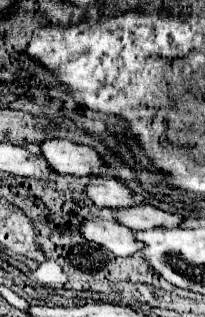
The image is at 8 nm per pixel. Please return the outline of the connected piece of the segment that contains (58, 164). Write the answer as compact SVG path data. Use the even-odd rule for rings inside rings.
M50 138L40 142L40 154L46 158L48 166L66 176L88 176L90 168L100 168L104 166L102 158L98 152L90 146L74 144L70 140L62 138Z

